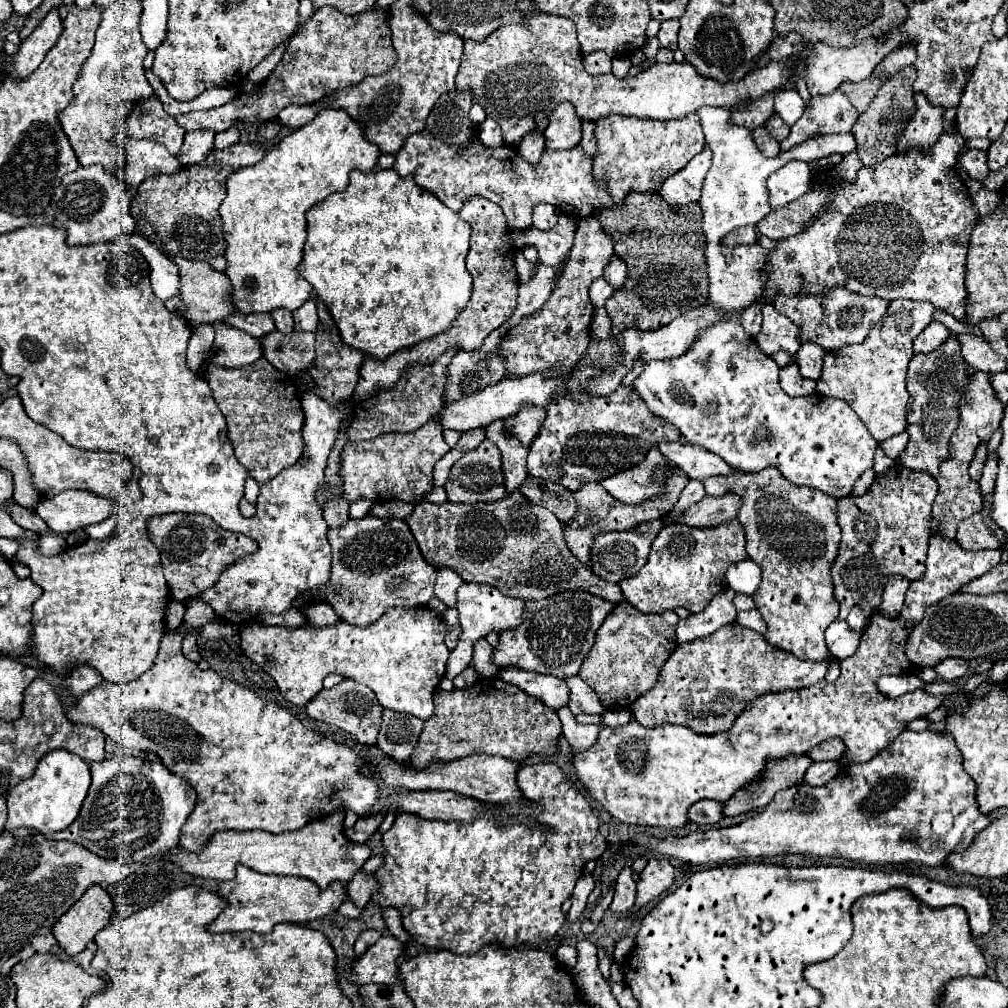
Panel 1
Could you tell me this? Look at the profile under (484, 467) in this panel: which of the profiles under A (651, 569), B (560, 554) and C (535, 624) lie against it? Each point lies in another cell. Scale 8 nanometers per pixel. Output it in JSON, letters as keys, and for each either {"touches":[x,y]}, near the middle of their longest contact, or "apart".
{"A":"apart","B":{"touches":[477,501]},"C":"apart"}

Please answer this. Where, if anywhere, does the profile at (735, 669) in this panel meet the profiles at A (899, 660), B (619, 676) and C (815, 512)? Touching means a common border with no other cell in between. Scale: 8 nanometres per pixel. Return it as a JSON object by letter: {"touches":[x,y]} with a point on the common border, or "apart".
{"A":{"touches":[733,720]},"B":{"touches":[657,678]},"C":{"touches":[793,653]}}

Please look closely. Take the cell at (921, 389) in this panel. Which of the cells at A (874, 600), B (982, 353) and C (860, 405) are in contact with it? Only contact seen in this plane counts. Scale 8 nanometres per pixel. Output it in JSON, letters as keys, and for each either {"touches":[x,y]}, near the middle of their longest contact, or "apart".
{"A":{"touches":[915,469]},"B":{"touches":[961,353]},"C":{"touches":[908,392]}}

